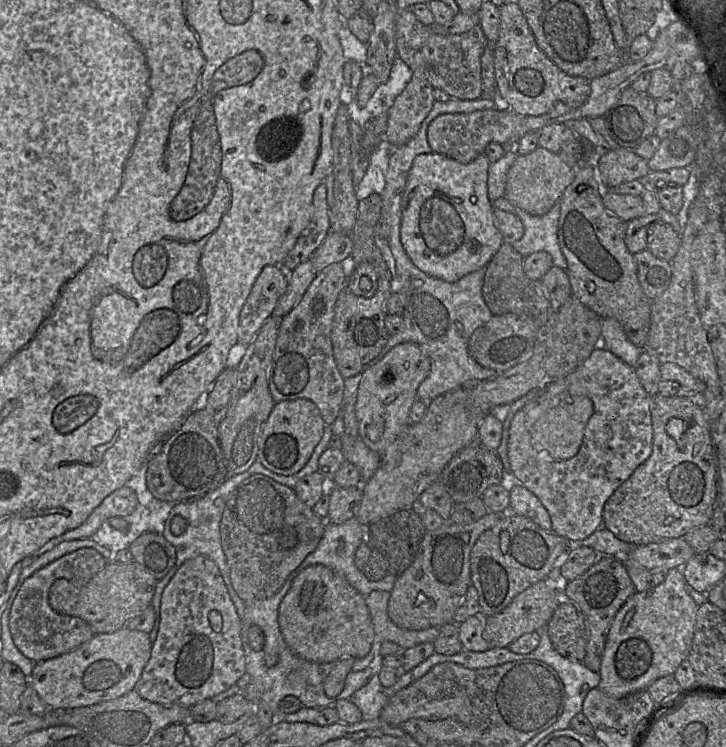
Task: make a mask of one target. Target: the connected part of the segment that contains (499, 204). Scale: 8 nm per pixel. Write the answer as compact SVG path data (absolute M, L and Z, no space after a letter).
M505 197L496 199L493 207L513 213L521 219L524 225L524 235L512 245L523 257L534 252L545 251L551 255L554 266L567 269L567 261L558 241L559 202L541 216L529 214L512 205Z

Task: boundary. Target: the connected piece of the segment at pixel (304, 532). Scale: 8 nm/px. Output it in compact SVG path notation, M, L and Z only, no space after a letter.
M252 474L243 480L226 501L220 521L220 543L226 557L232 586L247 605L273 596L289 574L313 552L325 530L325 520L304 503L294 489L263 474Z

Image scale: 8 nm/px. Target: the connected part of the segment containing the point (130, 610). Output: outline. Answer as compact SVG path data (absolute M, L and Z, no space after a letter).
M107 561L104 568L83 587L77 587L63 578L54 581L49 590L49 604L57 613L83 619L95 634L113 633L150 606L157 581L135 561Z

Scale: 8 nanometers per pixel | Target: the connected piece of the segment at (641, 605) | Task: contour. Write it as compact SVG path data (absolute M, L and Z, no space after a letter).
M682 568L669 570L666 579L647 591L635 591L619 609L609 627L601 667L598 688L612 698L623 698L631 693L646 690L657 679L673 675L680 663L687 659L694 637L699 606L686 591Z

